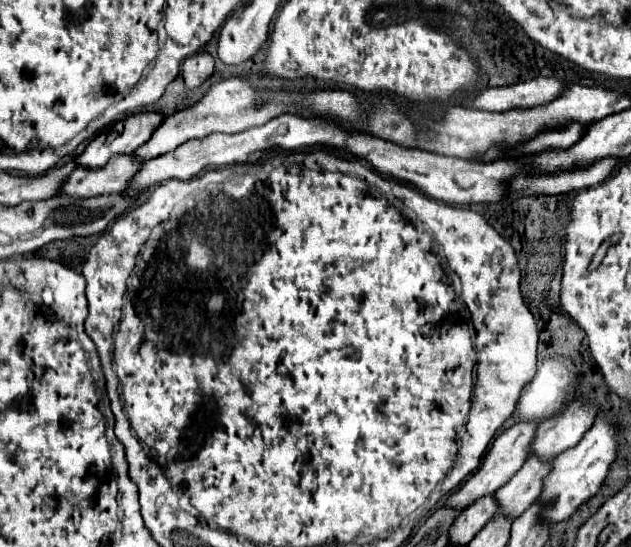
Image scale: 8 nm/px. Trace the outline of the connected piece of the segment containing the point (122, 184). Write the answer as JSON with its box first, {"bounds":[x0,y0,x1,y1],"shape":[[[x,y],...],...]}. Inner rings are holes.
{"bounds":[61,155,141,197],"shape":[[[115,155],[99,169],[77,167],[63,183],[61,193],[73,197],[93,197],[109,191],[125,191],[139,169],[141,163],[133,155]]]}

